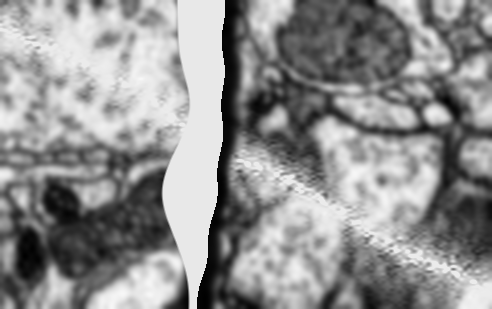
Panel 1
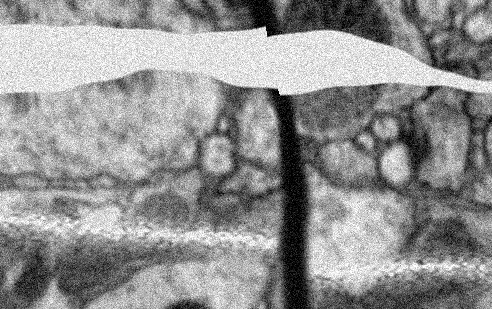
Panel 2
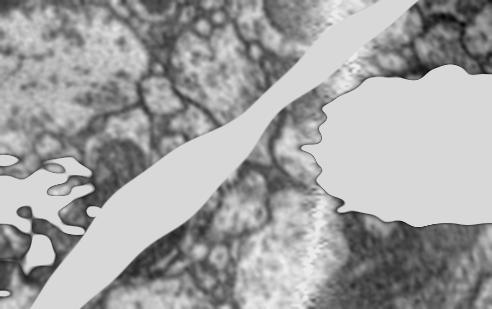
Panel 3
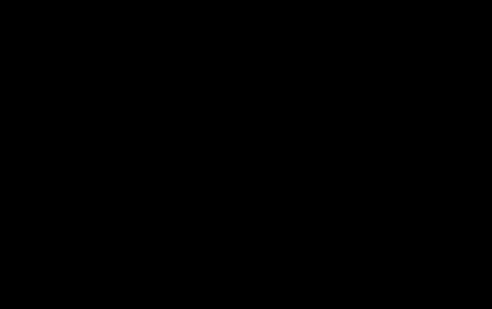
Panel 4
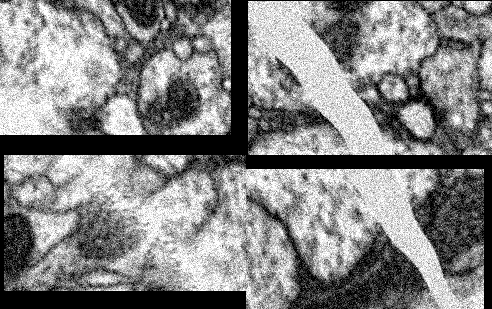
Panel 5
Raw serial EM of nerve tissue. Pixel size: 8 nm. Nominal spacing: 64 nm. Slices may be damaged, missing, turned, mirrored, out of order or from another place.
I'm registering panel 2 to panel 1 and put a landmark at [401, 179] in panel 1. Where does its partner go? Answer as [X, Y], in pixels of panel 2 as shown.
[363, 238]

